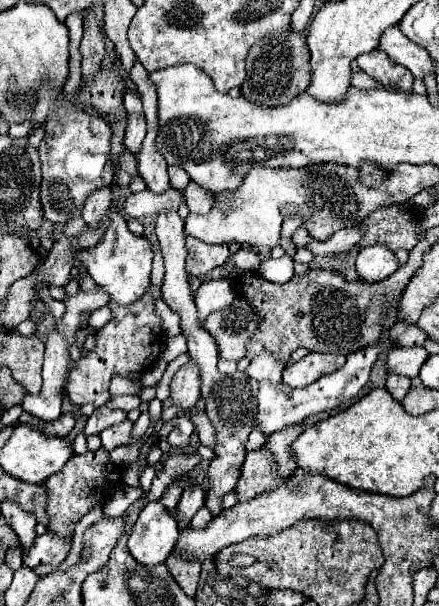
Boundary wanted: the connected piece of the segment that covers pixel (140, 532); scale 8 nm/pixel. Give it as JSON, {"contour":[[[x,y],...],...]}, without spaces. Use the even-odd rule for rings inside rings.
{"contour":[[[150,502],[138,516],[128,538],[128,550],[140,564],[162,564],[176,540],[178,524],[160,502]]]}

